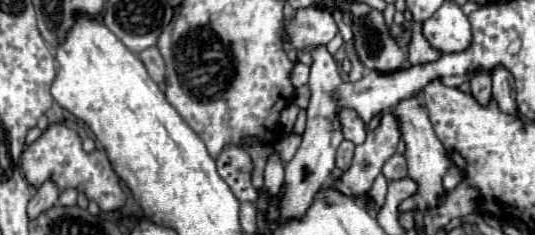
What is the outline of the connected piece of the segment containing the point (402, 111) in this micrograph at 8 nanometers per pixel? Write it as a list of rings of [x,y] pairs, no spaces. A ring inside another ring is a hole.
[[[419,95],[399,101],[391,111],[397,117],[401,139],[407,145],[405,157],[407,157],[407,165],[409,165],[409,177],[419,185],[415,197],[409,197],[409,199],[405,199],[403,203],[400,203],[399,212],[403,213],[409,211],[409,209],[421,209],[421,211],[431,209],[431,207],[435,207],[439,203],[439,195],[445,193],[445,189],[441,185],[441,179],[447,173],[447,167],[451,167],[451,159],[447,157],[447,153],[443,149],[443,143],[437,139],[437,135],[433,131],[433,125],[429,121],[427,109],[421,103]]]

